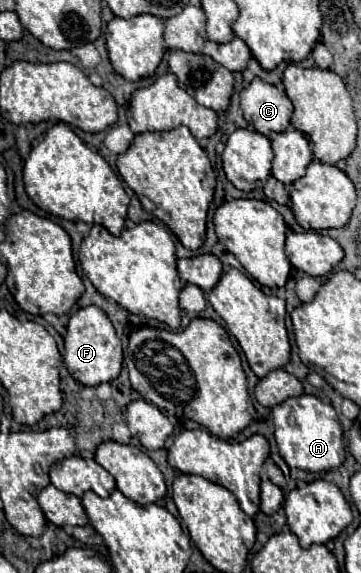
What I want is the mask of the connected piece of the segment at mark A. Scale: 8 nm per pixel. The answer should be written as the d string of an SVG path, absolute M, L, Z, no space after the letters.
M300 394L288 398L272 408L272 424L278 442L278 450L290 468L300 468L308 472L324 472L338 468L344 462L344 440L338 414L332 404L322 402L316 396Z

